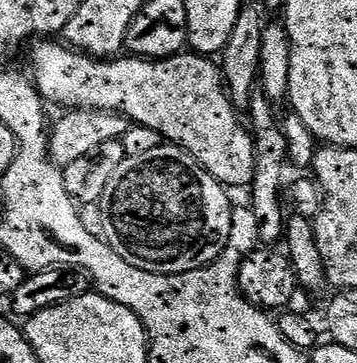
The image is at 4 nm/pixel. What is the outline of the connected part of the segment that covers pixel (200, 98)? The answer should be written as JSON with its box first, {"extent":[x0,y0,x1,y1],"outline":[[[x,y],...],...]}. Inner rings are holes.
{"extent":[31,41,256,188],"outline":[[[57,41],[38,42],[33,51],[31,78],[46,104],[58,103],[61,109],[90,108],[120,112],[136,126],[155,129],[162,140],[190,151],[226,188],[248,188],[252,184],[256,173],[254,139],[246,124],[237,120],[238,108],[229,98],[218,64],[212,58],[182,53],[167,59],[105,57],[98,61],[84,51],[70,49],[64,42],[53,42]]]}

